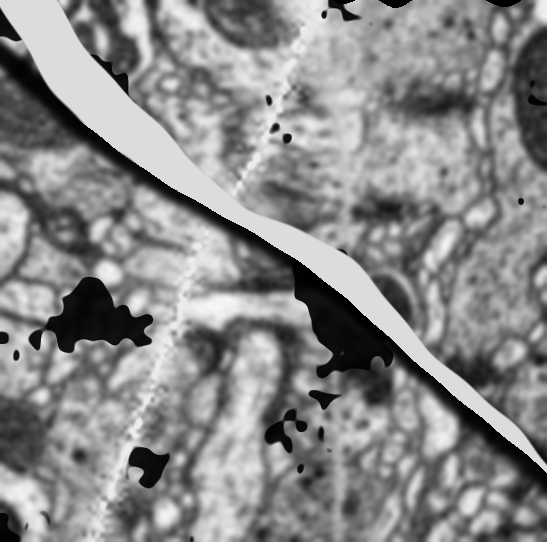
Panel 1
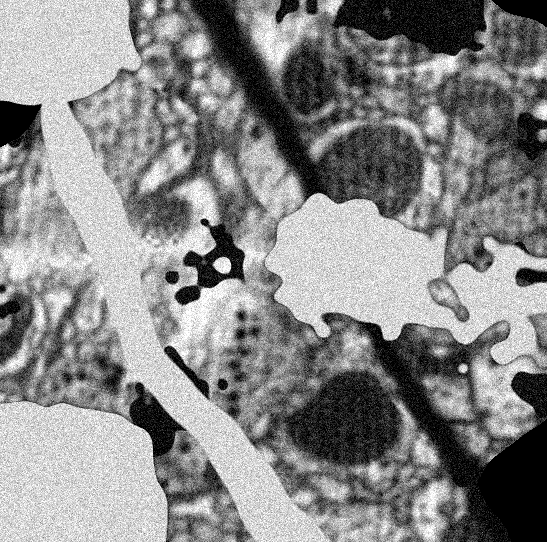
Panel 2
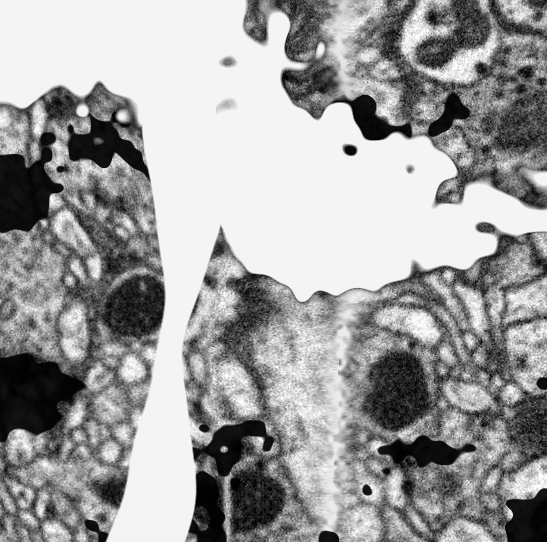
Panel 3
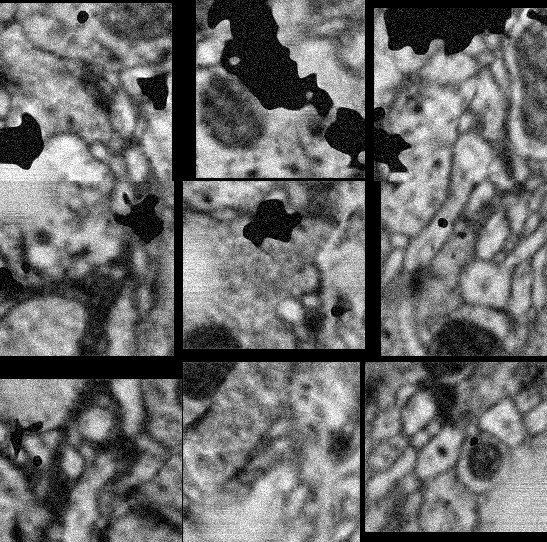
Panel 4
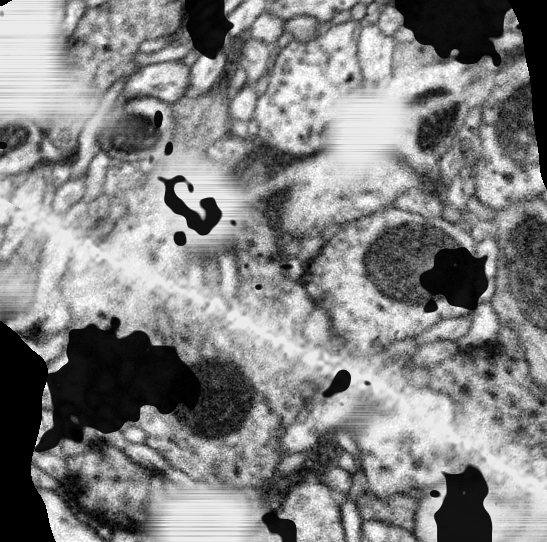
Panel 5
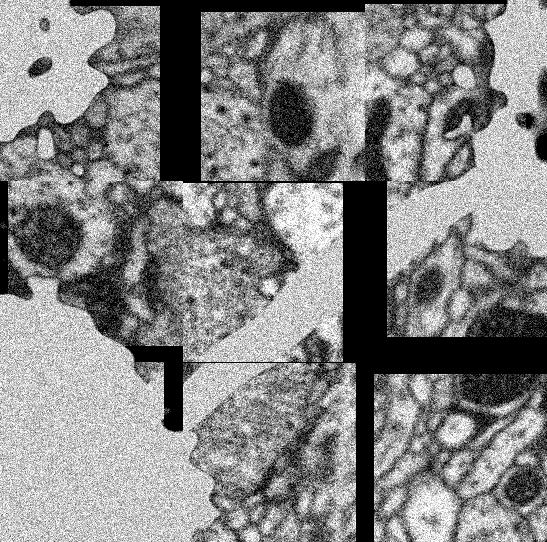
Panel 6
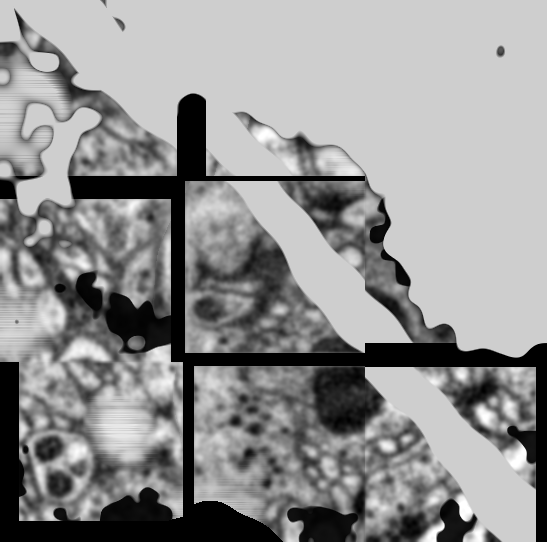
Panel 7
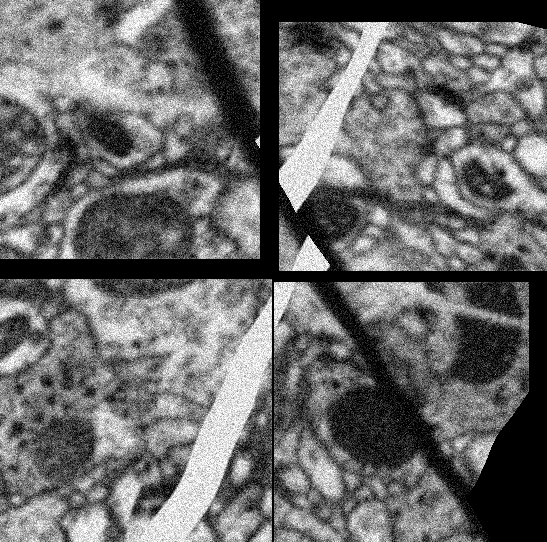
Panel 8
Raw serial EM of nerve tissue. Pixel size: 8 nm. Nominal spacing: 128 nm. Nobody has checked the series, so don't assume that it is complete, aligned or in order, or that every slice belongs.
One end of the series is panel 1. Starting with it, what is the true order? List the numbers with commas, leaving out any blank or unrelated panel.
1, 3, 8, 2, 7, 5, 4, 6

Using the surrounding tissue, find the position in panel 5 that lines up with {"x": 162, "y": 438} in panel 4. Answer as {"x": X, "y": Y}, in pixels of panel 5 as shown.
{"x": 184, "y": 461}

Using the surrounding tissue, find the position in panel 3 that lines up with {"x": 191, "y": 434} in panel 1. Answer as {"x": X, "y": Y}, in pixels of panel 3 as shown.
{"x": 362, "y": 410}

